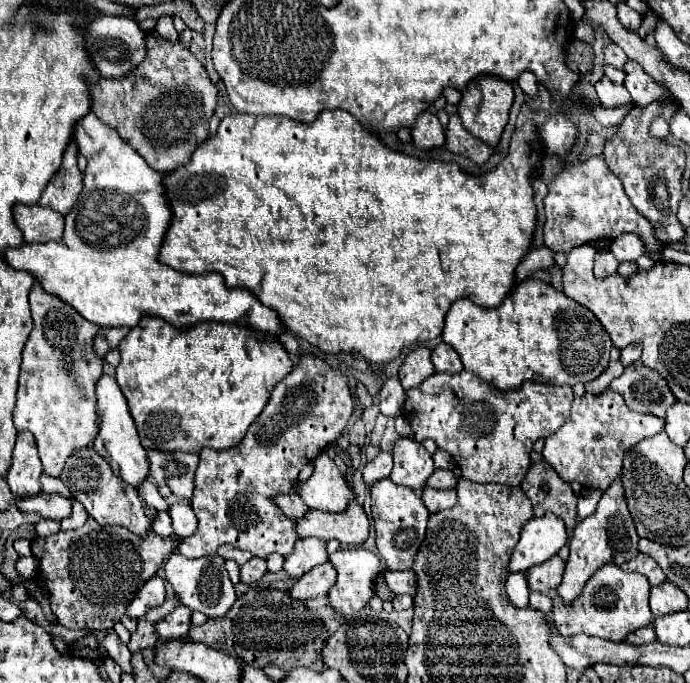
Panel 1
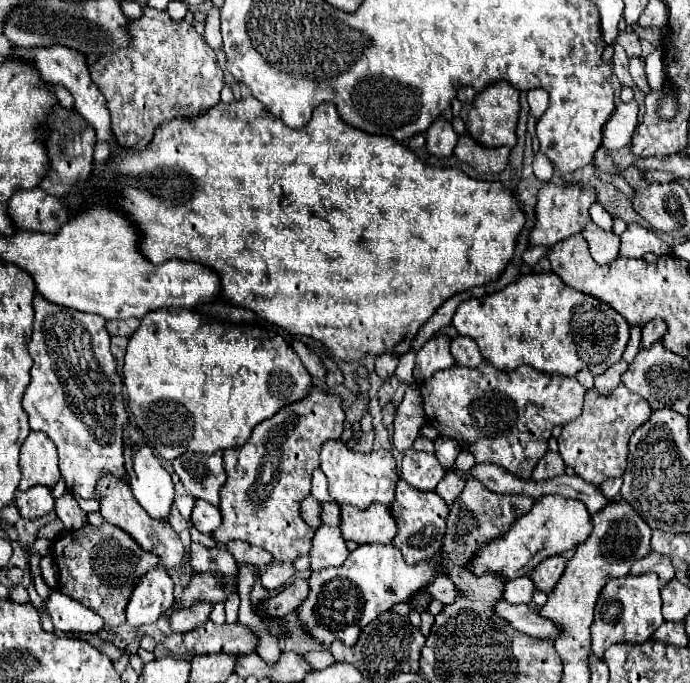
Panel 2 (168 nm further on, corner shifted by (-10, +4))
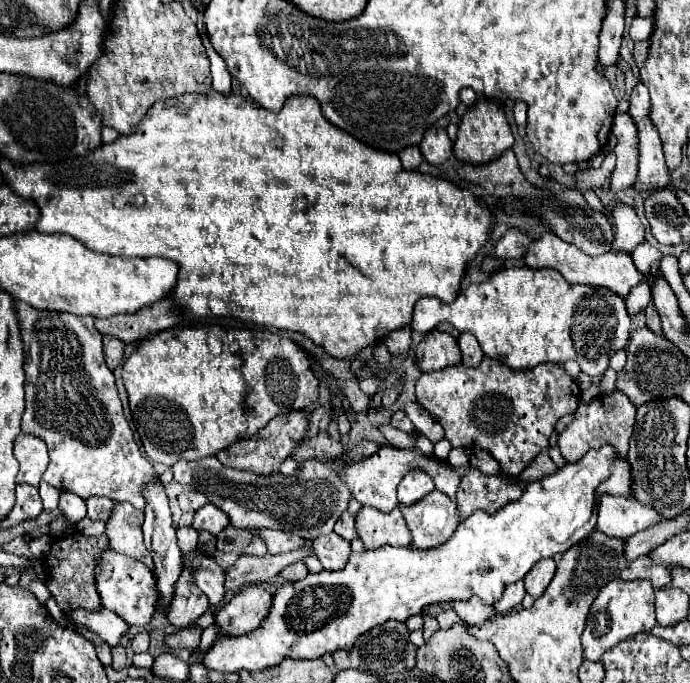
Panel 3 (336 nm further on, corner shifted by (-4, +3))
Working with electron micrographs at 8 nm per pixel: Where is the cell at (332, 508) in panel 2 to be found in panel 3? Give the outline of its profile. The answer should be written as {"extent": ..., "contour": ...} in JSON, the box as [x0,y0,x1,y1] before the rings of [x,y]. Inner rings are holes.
{"extent":[334,511,356,541],"contour":[[[346,511],[346,513],[336,521],[334,531],[336,531],[342,539],[346,539],[346,541],[356,539],[356,531],[354,531],[354,515]]]}

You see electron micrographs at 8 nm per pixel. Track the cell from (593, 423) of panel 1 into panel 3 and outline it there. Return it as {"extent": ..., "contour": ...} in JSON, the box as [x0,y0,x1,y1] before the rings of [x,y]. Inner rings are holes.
{"extent":[558,391,636,463],"contour":[[[622,391],[600,395],[588,403],[582,403],[574,413],[574,421],[558,435],[558,447],[562,451],[562,457],[568,463],[576,463],[584,453],[588,453],[590,449],[600,449],[602,445],[612,445],[618,457],[626,457],[634,417],[636,405],[630,403],[630,399]]]}

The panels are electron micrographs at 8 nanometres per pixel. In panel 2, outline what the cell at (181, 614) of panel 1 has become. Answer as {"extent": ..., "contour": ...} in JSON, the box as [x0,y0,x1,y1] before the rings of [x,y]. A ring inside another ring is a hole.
{"extent":[170,602,212,634],"contour":[[[196,602],[192,606],[178,608],[174,610],[174,614],[170,614],[170,626],[174,632],[180,632],[180,634],[190,632],[202,622],[206,622],[210,612],[212,612],[212,604],[208,602]]]}

